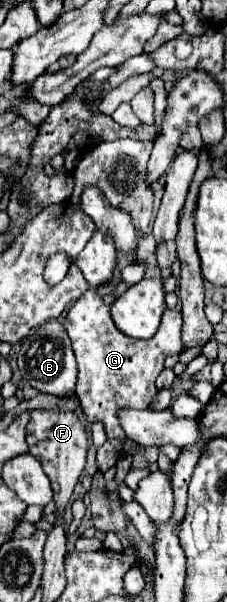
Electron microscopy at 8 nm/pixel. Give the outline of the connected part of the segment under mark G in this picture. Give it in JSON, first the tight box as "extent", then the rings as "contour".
{"extent":[65,290,181,454],"contour":[[[87,290],[67,312],[65,330],[77,358],[77,384],[75,396],[81,400],[83,414],[89,422],[101,420],[105,422],[107,438],[125,440],[125,452],[143,454],[143,446],[131,442],[121,434],[121,426],[117,422],[119,408],[143,408],[147,410],[149,402],[155,398],[155,378],[163,370],[163,362],[171,354],[179,354],[181,350],[181,314],[177,310],[167,310],[161,322],[161,330],[151,340],[133,340],[117,330],[111,320],[109,304],[95,290]]]}

